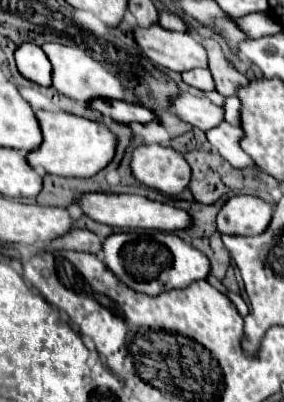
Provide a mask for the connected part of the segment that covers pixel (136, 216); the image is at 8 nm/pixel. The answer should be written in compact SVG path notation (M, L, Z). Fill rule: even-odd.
M87 193L81 199L83 213L91 219L113 225L113 227L133 227L133 229L157 229L157 231L179 231L193 225L193 217L185 209L177 209L167 203L151 201L141 195L111 195L111 193Z

